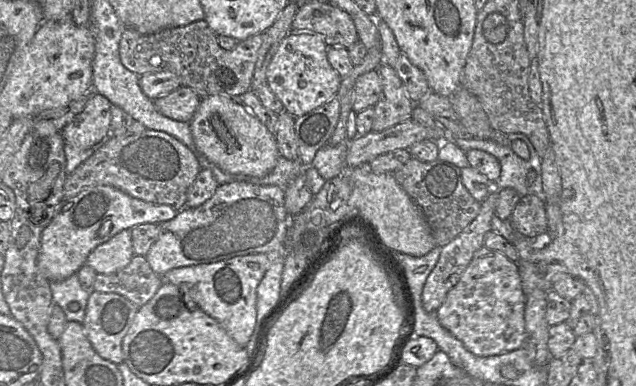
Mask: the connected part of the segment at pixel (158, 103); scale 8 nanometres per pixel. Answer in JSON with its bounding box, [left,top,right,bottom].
[154,86,202,123]

